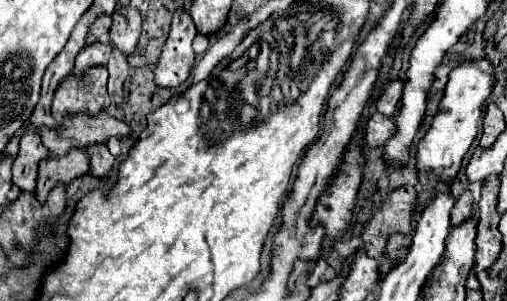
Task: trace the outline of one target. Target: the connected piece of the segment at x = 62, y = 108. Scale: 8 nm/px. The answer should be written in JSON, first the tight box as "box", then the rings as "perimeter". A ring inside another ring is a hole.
{"box":[52,67,110,123],"perimeter":[[[92,67],[84,73],[84,77],[76,77],[74,73],[62,81],[54,95],[52,117],[60,123],[70,113],[102,113],[110,105],[110,97],[106,93],[108,71],[106,67]]]}

